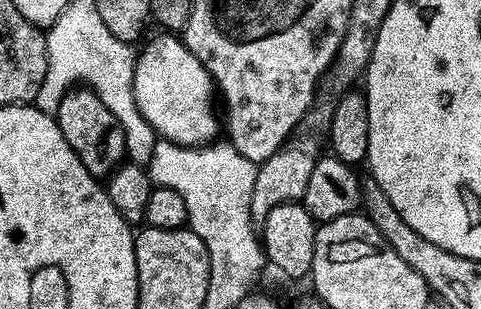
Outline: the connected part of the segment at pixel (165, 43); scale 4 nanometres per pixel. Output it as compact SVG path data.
M158 32L158 37L153 37L137 53L137 63L133 68L133 90L135 91L135 103L139 111L151 123L153 132L158 138L170 141L176 145L208 145L218 136L219 113L213 110L213 97L215 101L215 86L213 76L191 55L191 51L185 45L184 40L175 36L172 32Z

